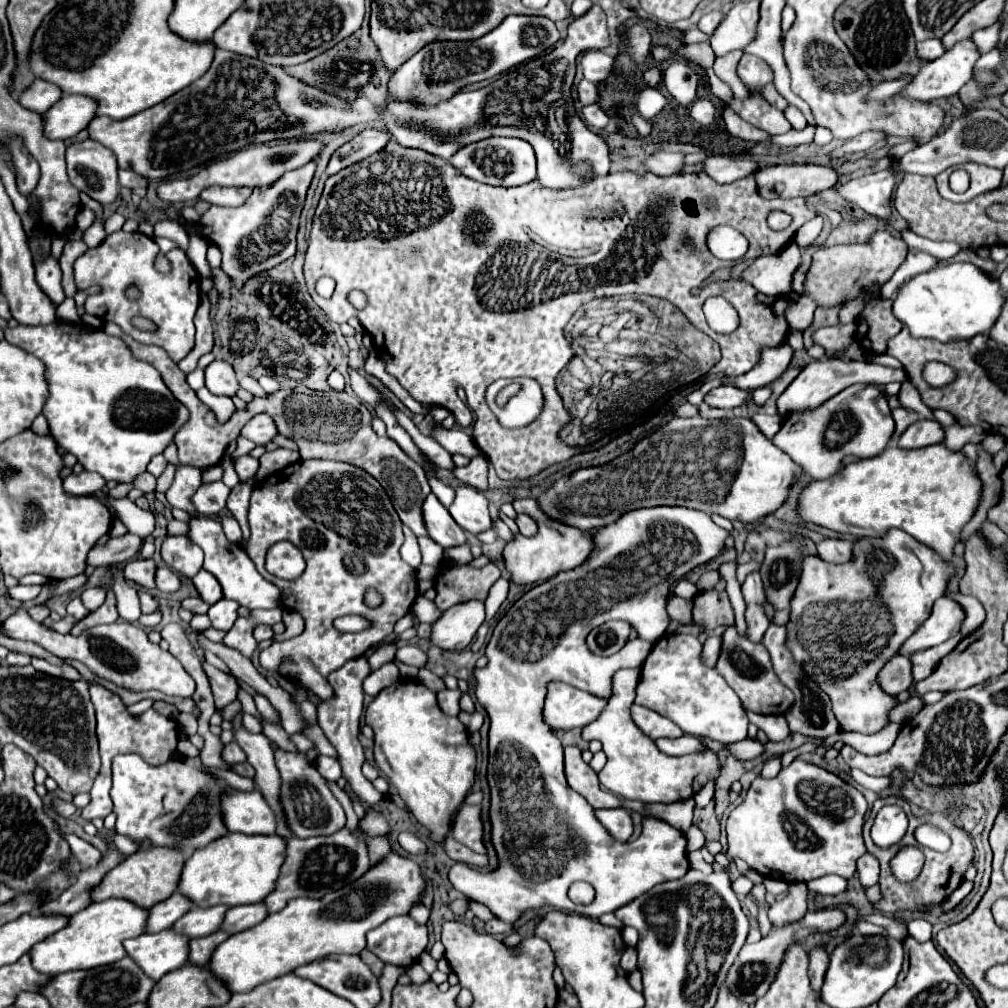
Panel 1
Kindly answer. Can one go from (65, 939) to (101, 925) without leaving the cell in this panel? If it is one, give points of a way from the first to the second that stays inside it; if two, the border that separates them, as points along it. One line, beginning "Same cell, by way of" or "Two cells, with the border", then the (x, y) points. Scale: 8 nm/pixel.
Same cell, by way of (86, 947)

